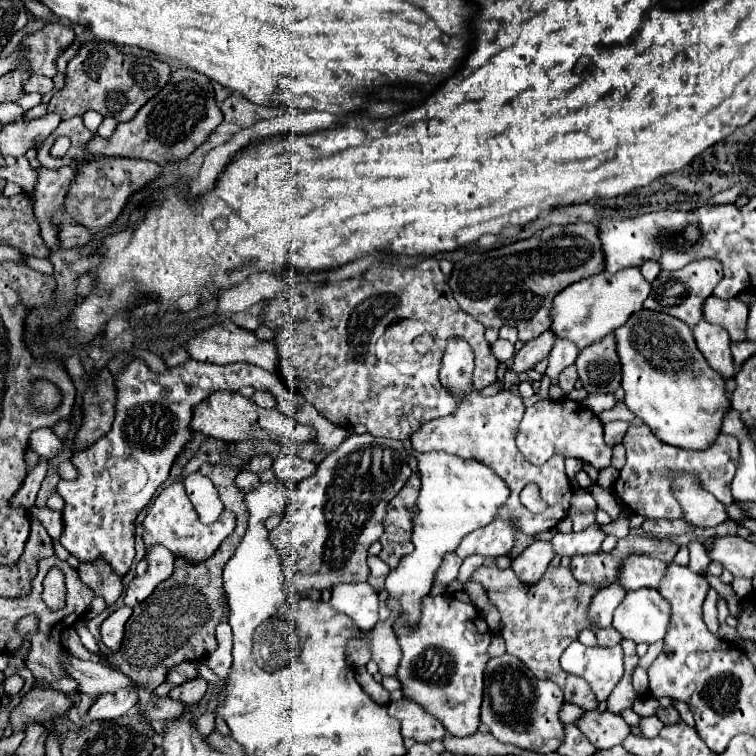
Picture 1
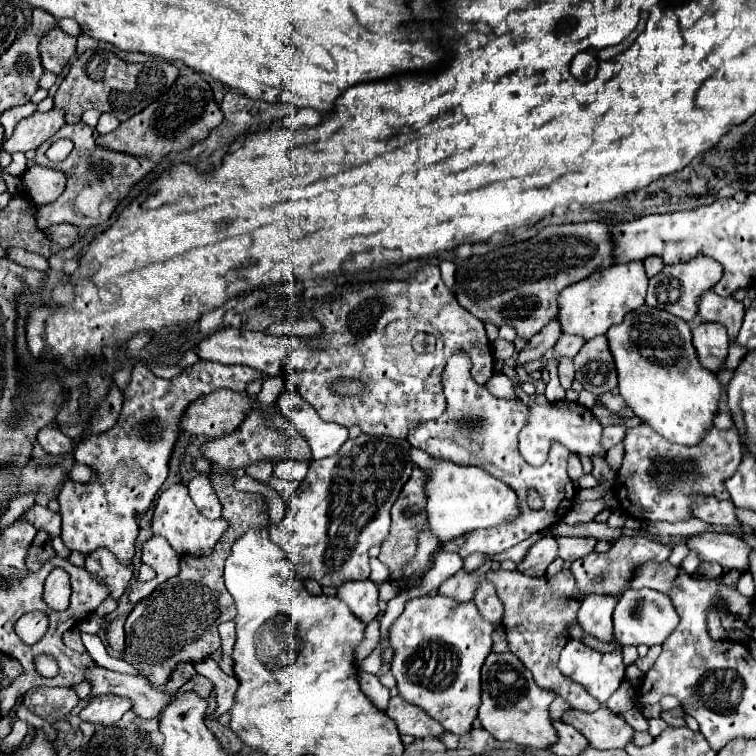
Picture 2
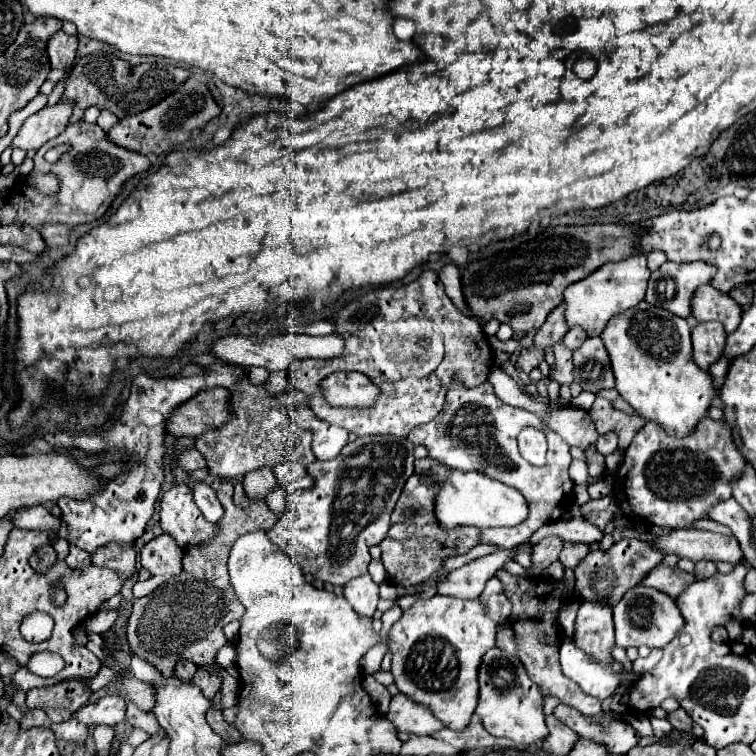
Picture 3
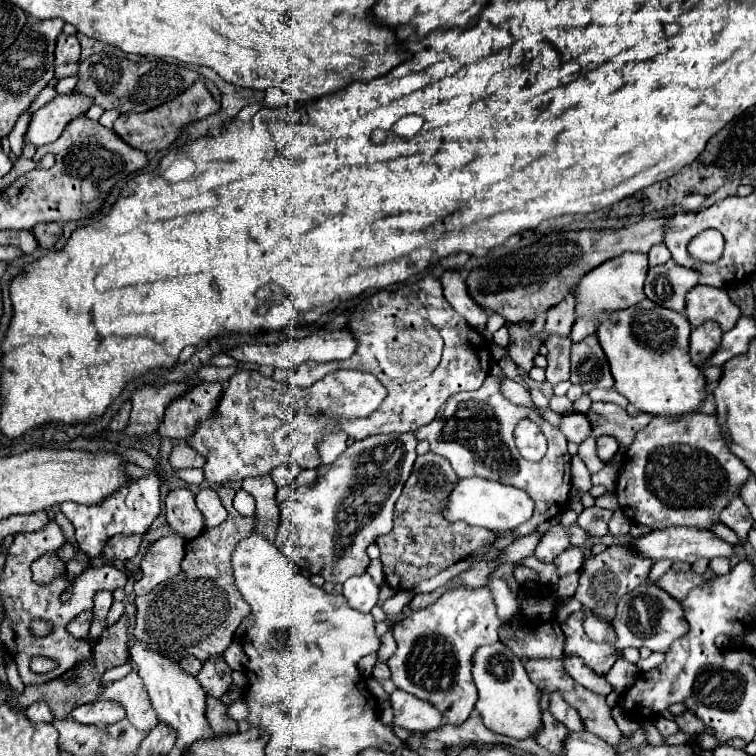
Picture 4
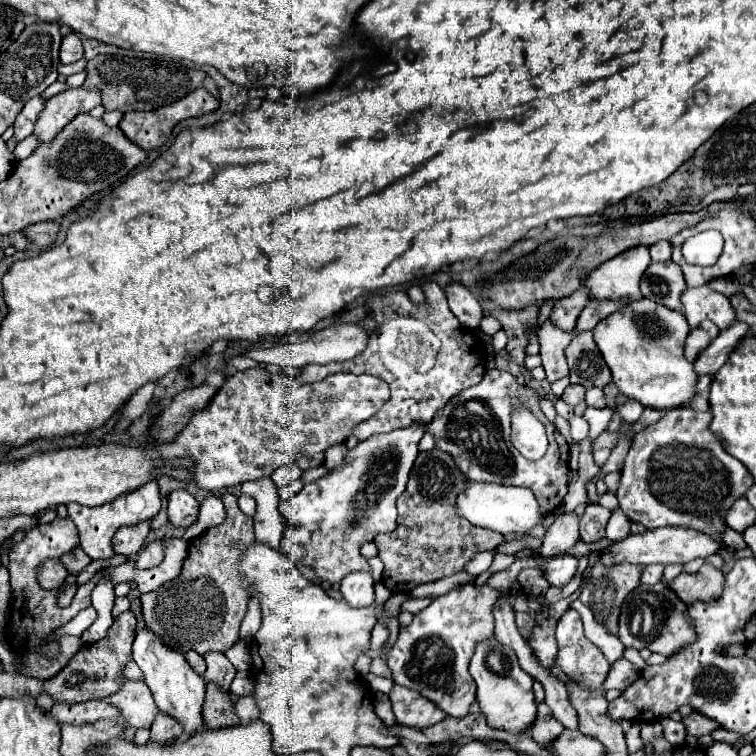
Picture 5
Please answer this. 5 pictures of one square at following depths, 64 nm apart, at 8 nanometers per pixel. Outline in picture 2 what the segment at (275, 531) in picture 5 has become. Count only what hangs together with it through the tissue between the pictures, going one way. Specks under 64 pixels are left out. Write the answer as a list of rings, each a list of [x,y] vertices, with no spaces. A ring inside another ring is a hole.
[[[260,462],[260,464],[254,464],[250,468],[246,468],[246,476],[262,482],[262,484],[268,484],[270,478],[272,478],[272,464],[270,462]]]

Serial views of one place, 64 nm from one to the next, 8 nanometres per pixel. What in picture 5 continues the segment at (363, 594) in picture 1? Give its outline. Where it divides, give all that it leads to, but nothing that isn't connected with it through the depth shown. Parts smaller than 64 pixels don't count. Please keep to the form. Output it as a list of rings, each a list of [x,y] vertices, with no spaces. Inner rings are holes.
[[[350,572],[340,582],[340,592],[352,608],[370,606],[374,600],[374,580],[366,572]]]

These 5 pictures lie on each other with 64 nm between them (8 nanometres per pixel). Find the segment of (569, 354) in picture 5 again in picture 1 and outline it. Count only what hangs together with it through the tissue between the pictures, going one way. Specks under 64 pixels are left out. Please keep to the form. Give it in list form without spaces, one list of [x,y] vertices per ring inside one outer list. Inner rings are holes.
[[[608,334],[602,340],[584,348],[576,358],[578,378],[584,388],[594,392],[614,392],[620,386],[620,360],[614,348],[614,336]]]

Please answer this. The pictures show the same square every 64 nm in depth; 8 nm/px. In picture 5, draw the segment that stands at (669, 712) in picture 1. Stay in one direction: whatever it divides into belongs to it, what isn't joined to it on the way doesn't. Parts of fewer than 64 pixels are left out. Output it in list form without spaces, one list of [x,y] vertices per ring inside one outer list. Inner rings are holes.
[[[692,712],[688,718],[684,718],[684,726],[688,730],[690,736],[704,736],[704,734],[712,734],[714,730],[720,728],[720,724],[700,712]]]

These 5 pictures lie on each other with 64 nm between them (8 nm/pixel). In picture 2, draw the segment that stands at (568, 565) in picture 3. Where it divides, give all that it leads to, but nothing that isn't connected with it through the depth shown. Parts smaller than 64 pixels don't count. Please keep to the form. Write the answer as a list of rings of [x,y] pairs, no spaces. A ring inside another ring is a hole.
[[[558,538],[558,546],[560,546],[560,558],[564,562],[574,562],[590,552],[594,552],[594,538]]]

